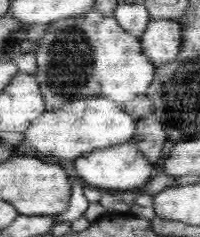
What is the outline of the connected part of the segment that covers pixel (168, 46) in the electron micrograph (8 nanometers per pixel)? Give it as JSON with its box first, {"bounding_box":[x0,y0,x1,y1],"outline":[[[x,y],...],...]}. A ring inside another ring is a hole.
{"bounding_box":[139,19,183,66],"outline":[[[151,19],[139,37],[145,54],[153,64],[164,66],[173,62],[181,50],[183,27],[177,20]]]}

